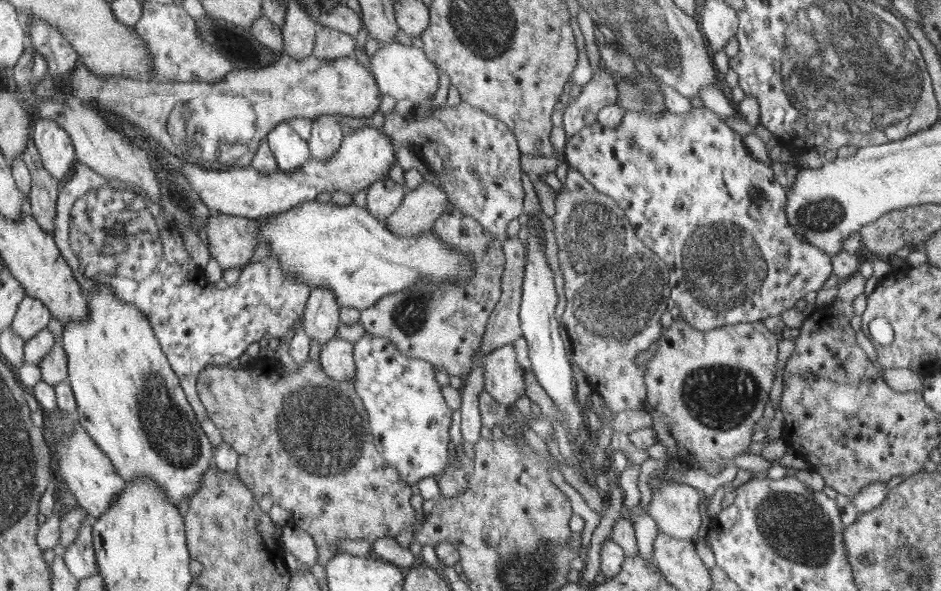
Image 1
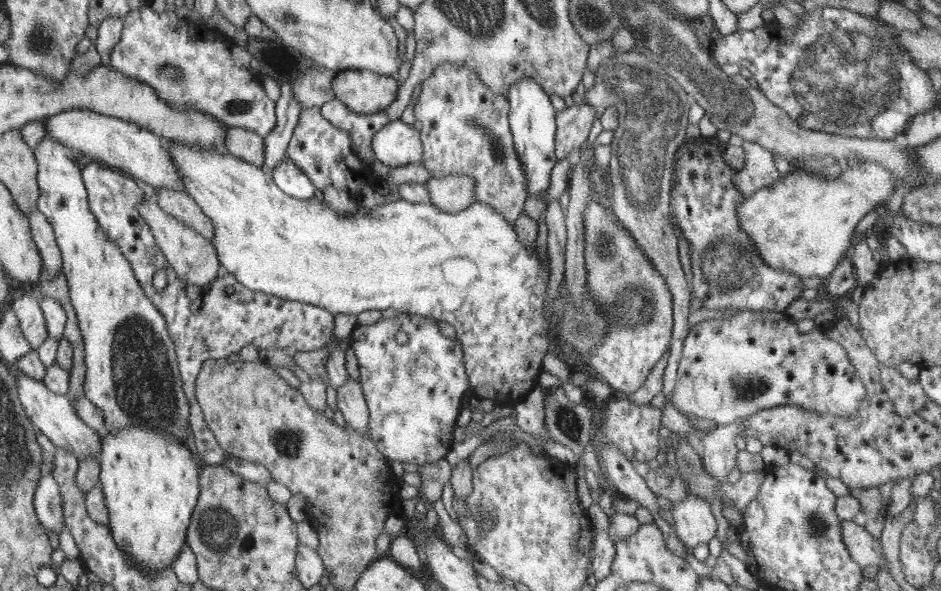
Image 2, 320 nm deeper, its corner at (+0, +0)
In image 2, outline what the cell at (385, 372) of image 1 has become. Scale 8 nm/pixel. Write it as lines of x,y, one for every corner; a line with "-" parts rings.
398,313
394,318
381,318
377,323
358,325
350,343
361,374
361,388
369,409
369,436
384,456
392,461
423,465
446,460
444,454
452,446
452,432
458,417
466,409
466,395
475,396
470,388
465,367
465,349
458,338
446,338
433,317

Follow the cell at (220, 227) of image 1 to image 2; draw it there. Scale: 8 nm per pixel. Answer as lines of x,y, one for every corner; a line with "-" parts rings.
160,187
155,198
164,212
184,221
186,225
196,229
210,241
214,240
213,221
201,211
197,201
186,192

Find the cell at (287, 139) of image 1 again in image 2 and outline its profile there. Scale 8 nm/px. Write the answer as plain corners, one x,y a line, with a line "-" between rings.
285,156
280,164
275,166
271,175
277,185
290,196
298,199
310,199
314,197
316,185
309,179
307,173
296,163

